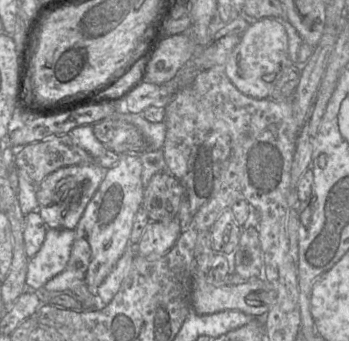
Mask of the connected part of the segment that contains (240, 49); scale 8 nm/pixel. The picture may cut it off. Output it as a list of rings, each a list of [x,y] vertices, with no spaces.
[[[276,18],[251,20],[240,42],[235,46],[224,66],[225,74],[243,94],[255,98],[269,98],[284,69],[294,63],[289,59],[288,38],[284,25]]]

